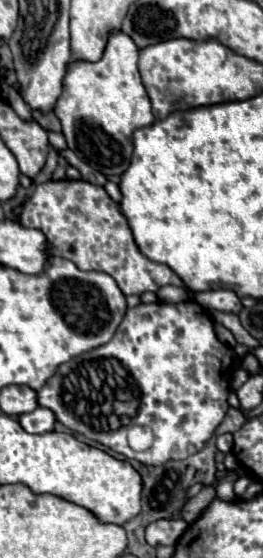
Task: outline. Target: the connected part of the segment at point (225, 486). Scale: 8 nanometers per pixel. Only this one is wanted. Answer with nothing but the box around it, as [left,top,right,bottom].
[216,470,238,500]

